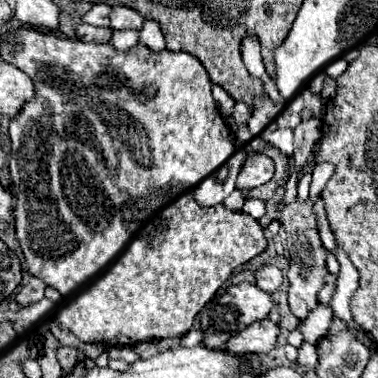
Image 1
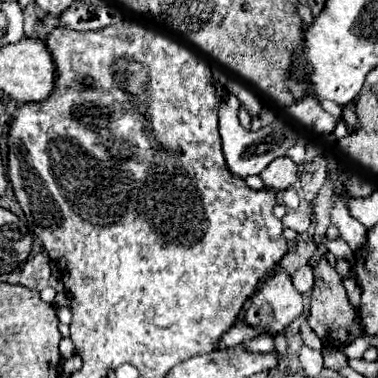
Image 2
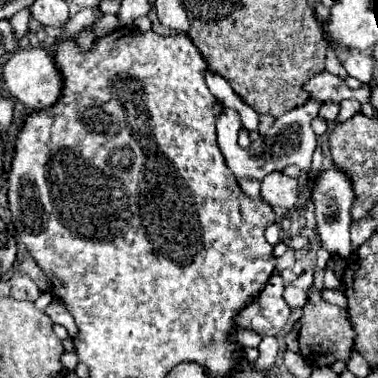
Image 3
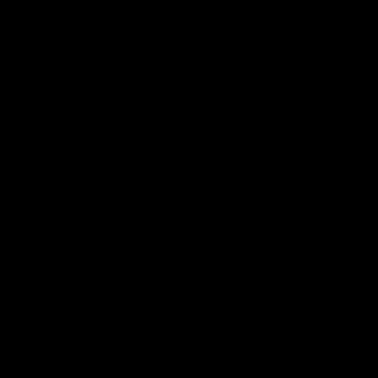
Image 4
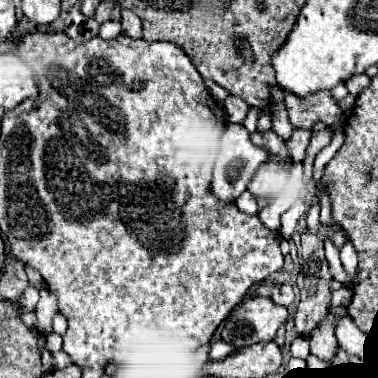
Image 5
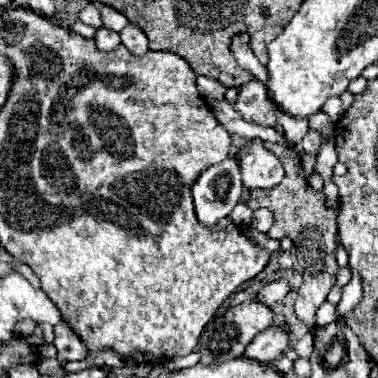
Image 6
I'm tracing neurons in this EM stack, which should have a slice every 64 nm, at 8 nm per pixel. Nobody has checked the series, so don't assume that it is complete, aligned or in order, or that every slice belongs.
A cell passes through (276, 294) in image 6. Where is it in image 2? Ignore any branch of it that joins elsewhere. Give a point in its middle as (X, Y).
(304, 280)

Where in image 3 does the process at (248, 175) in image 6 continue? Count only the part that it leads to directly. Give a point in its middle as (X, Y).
(279, 191)

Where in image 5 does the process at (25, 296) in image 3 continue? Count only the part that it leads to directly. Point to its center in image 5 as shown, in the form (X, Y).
(14, 281)

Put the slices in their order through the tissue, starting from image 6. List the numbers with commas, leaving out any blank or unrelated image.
6, 1, 5, 2, 3

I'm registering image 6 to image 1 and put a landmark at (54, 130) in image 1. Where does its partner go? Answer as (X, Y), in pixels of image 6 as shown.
(39, 125)

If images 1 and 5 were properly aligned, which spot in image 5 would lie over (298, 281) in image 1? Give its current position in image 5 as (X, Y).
(306, 293)

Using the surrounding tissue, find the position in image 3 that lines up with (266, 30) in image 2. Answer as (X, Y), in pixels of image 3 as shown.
(277, 25)

